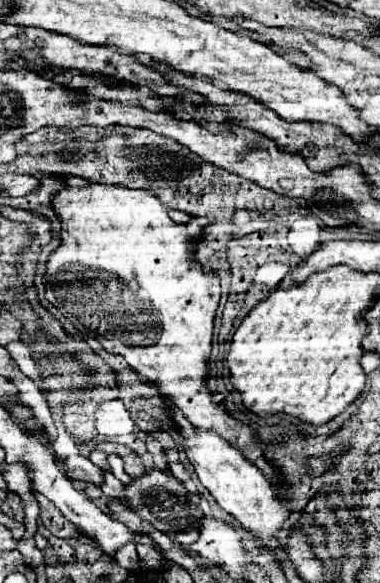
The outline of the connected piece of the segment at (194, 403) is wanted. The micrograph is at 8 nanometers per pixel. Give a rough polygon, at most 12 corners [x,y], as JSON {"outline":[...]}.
{"outline":[[152,191],[52,197],[46,299],[196,429],[220,279]]}

